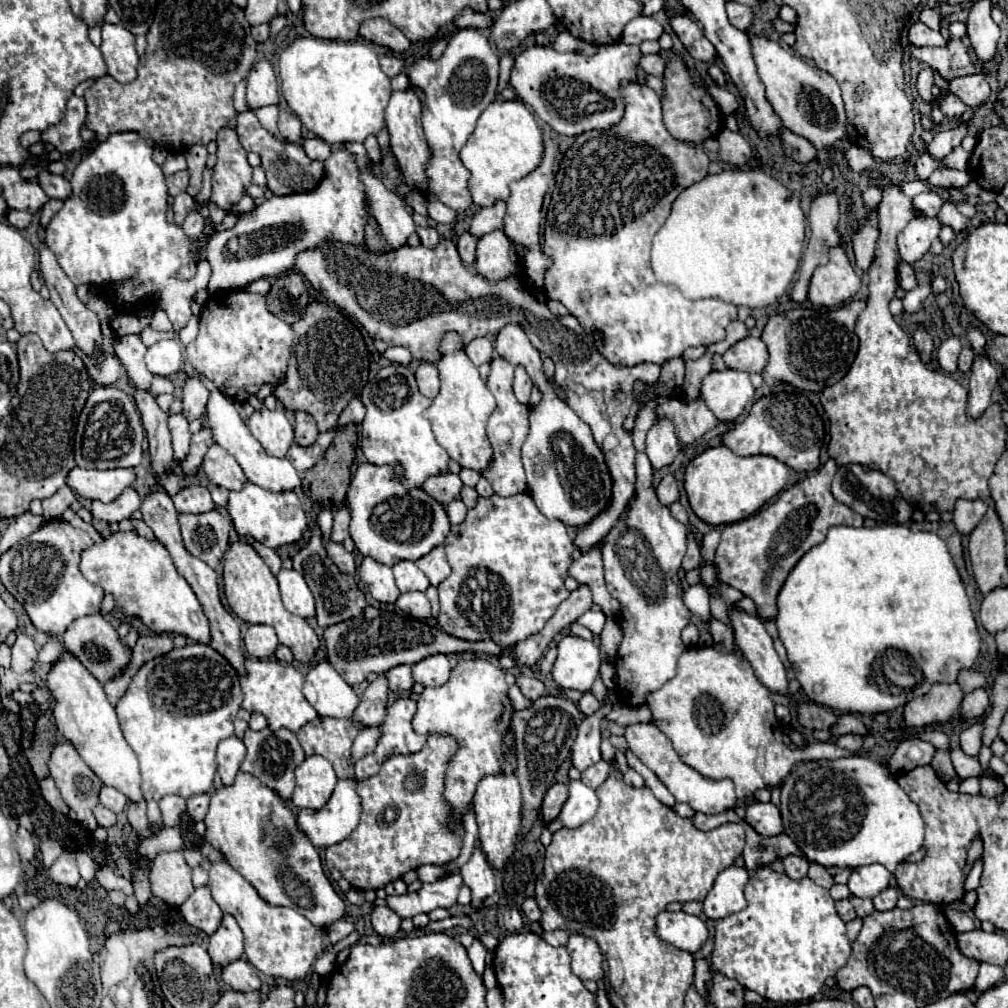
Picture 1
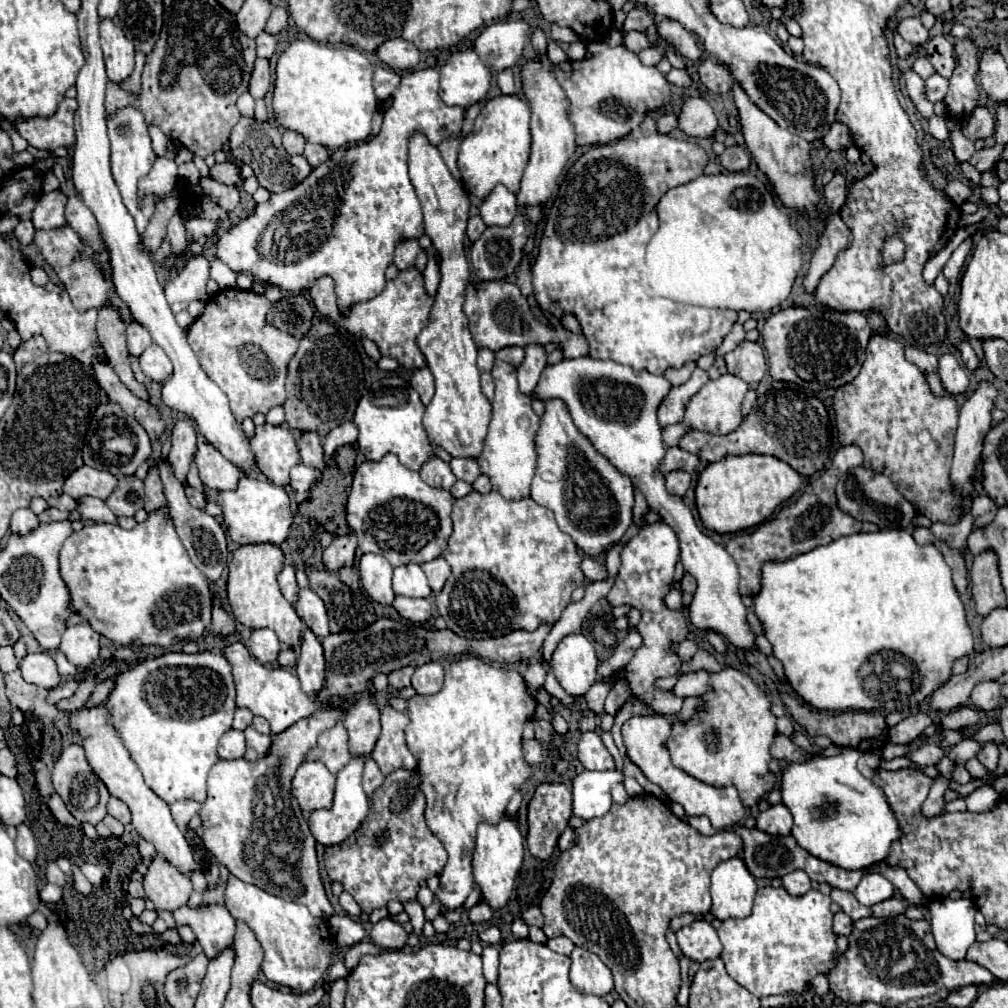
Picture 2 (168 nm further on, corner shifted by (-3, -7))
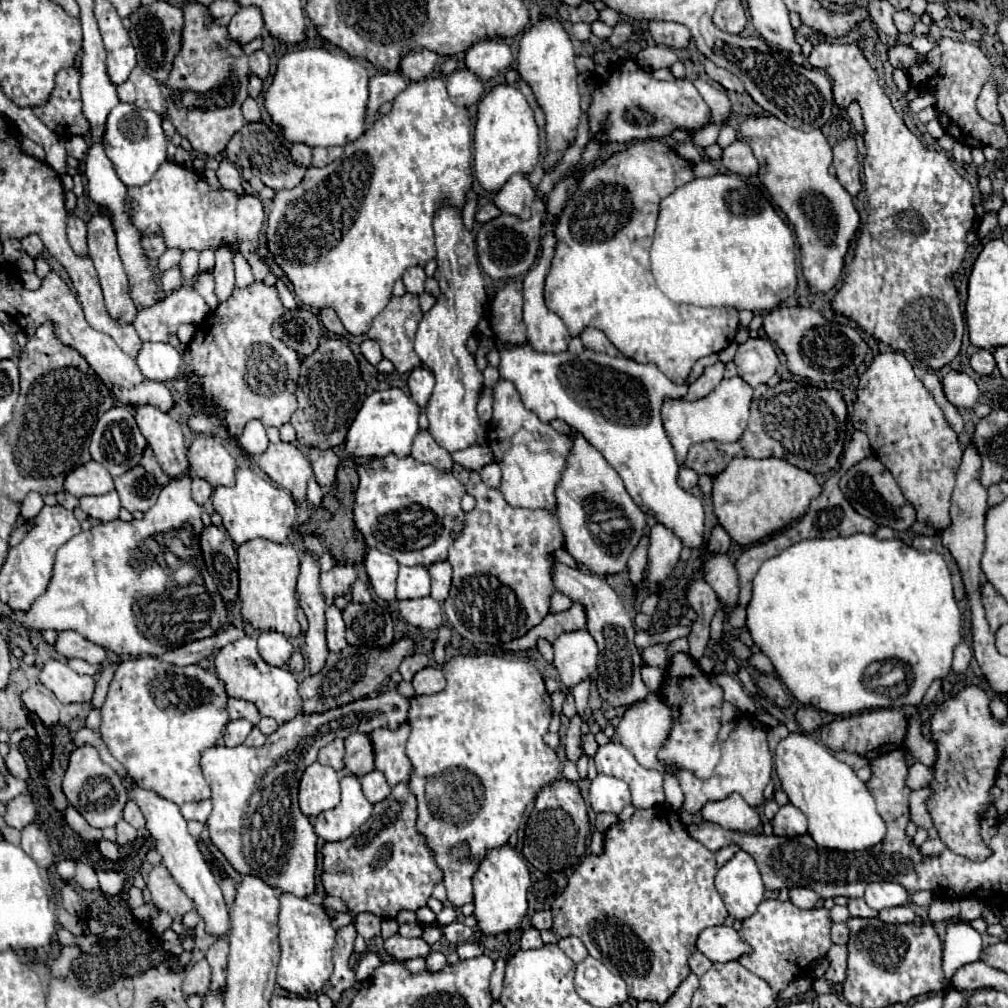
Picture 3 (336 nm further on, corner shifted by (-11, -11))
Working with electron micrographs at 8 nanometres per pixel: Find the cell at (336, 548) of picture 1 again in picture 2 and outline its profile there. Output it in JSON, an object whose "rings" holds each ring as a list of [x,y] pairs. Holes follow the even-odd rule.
{"rings":[[[343,568],[341,572],[339,572],[339,578],[351,588],[351,590],[357,590],[357,586],[359,586],[359,570],[357,568]]]}

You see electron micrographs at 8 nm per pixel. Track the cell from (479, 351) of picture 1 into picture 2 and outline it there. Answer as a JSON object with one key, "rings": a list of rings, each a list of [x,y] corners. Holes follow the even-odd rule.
{"rings":[[[481,348],[479,350],[479,356],[477,356],[477,366],[479,366],[479,370],[481,372],[491,372],[491,368],[493,368],[493,352],[491,350],[487,350],[487,348]]]}

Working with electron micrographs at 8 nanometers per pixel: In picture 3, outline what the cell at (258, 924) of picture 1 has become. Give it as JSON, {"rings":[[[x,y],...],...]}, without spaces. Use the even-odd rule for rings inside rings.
{"rings":[[[293,894],[279,896],[279,944],[281,962],[277,968],[277,984],[287,992],[311,998],[323,990],[333,972],[333,946],[337,930],[331,926],[329,916],[321,906]]]}

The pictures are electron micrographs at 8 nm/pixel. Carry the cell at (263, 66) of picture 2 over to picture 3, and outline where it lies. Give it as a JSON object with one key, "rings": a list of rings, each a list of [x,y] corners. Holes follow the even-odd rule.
{"rings":[[[257,50],[255,54],[249,56],[249,64],[251,64],[251,70],[253,74],[257,74],[261,80],[265,80],[271,72],[271,62],[269,62],[269,56],[263,52],[263,50]]]}

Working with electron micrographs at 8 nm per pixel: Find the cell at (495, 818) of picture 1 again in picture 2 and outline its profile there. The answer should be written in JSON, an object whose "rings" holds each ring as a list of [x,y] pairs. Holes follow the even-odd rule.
{"rings":[[[505,816],[499,824],[479,824],[477,844],[471,860],[473,880],[481,890],[481,902],[485,902],[491,910],[501,910],[507,906],[521,862],[523,862],[523,838],[517,828],[517,820]]]}

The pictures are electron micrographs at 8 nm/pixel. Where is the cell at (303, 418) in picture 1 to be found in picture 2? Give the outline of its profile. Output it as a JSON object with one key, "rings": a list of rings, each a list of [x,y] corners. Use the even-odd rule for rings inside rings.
{"rings":[[[305,432],[297,446],[299,446],[299,454],[301,454],[301,460],[305,466],[311,466],[317,470],[321,470],[325,466],[323,444],[321,444],[321,438],[317,436],[317,432]]]}

